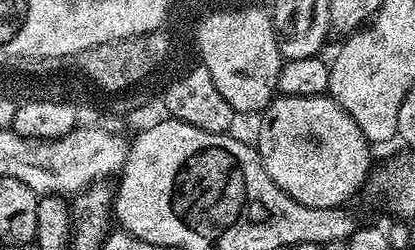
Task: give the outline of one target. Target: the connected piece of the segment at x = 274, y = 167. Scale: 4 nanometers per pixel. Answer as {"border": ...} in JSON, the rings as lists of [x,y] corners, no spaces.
{"border":[[[278,96],[261,118],[256,149],[262,158],[262,167],[285,194],[300,204],[308,208],[341,206],[365,187],[372,169],[372,144],[360,130],[360,124],[333,98]]]}

